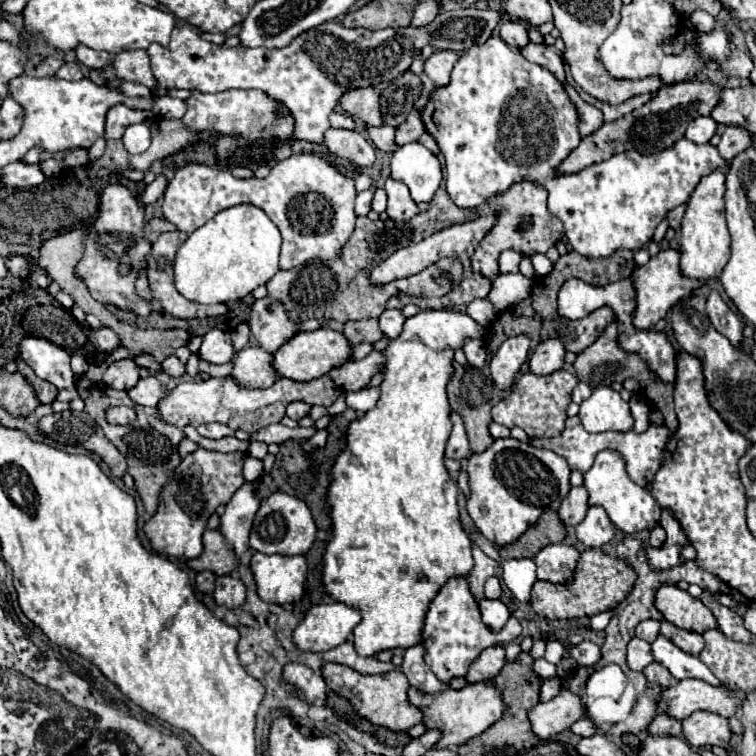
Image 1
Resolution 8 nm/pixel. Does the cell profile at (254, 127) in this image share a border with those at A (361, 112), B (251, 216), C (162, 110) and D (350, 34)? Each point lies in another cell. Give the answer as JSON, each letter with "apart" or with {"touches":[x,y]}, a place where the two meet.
{"A":"apart","B":"apart","C":{"touches":[186,109]},"D":{"touches":[239,89]}}

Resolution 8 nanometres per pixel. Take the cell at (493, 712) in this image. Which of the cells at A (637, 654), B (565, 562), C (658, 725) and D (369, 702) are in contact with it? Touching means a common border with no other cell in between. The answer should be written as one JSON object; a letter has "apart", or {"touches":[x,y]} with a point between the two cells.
{"A":"apart","B":"apart","C":"apart","D":{"touches":[414,705]}}

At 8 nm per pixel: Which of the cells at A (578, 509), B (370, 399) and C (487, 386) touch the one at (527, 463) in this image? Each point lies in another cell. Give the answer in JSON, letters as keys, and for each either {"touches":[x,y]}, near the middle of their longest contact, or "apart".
{"A":{"touches":[563,498]},"B":"apart","C":{"touches":[485,450]}}

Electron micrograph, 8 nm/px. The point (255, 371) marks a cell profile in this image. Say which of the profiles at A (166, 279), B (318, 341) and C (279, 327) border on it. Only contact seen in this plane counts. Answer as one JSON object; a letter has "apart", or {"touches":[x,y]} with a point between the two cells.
{"A":"apart","B":{"touches":[275,367]},"C":{"touches":[265,349]}}

